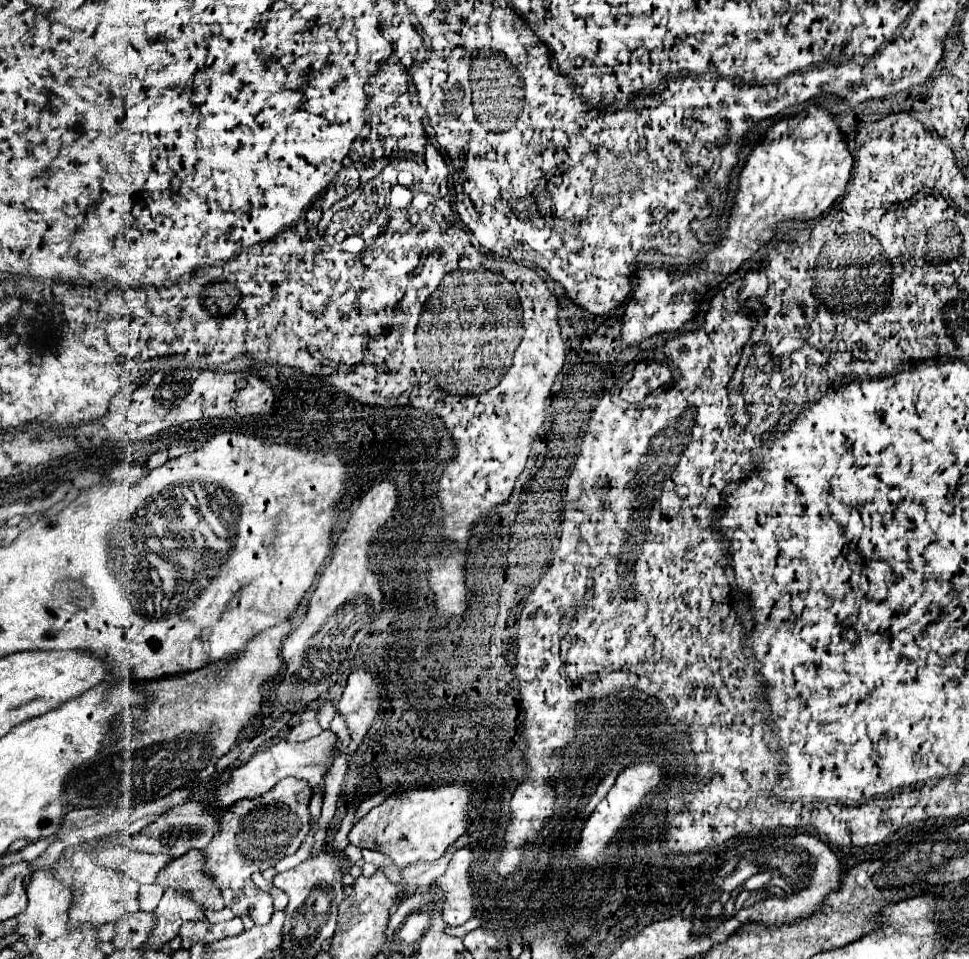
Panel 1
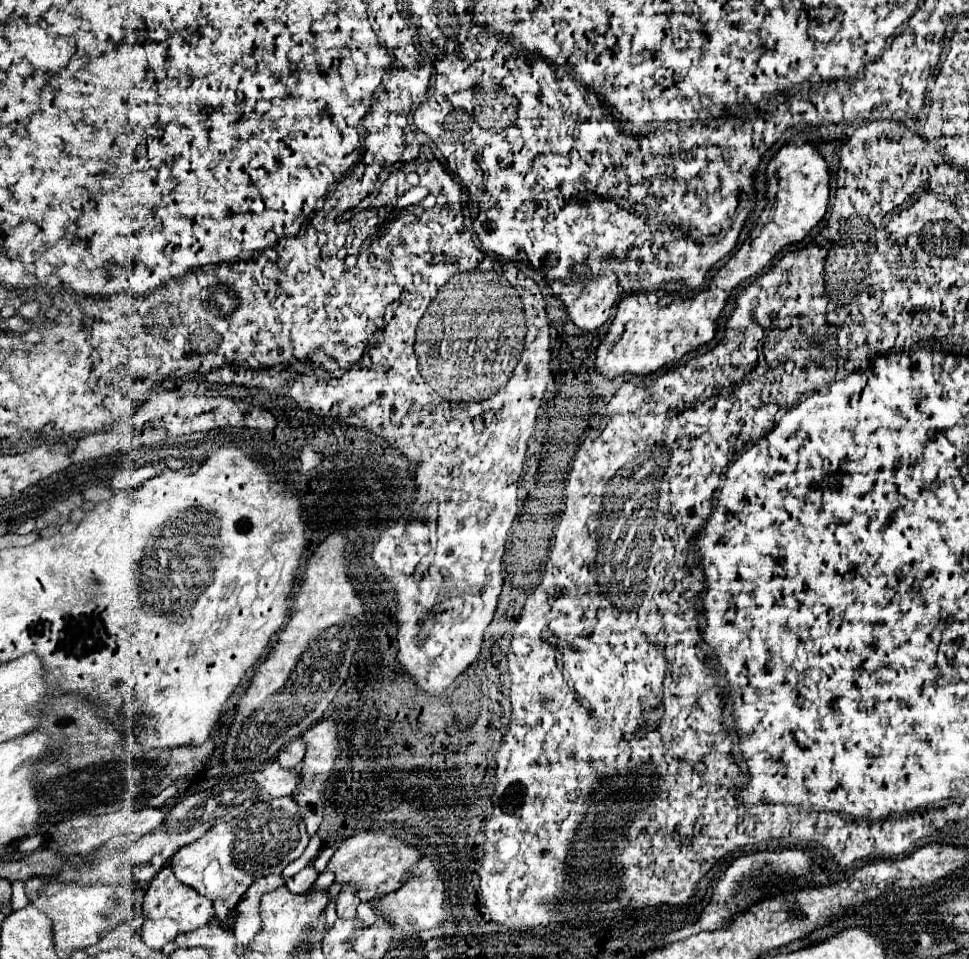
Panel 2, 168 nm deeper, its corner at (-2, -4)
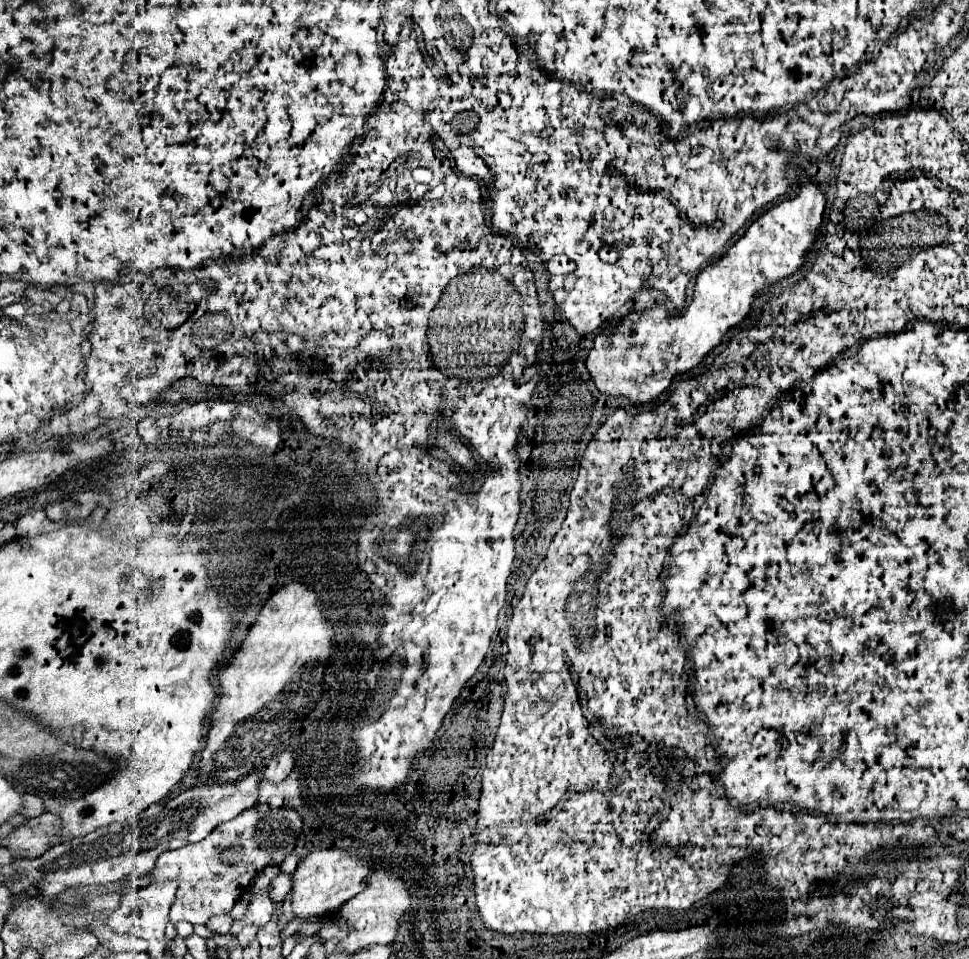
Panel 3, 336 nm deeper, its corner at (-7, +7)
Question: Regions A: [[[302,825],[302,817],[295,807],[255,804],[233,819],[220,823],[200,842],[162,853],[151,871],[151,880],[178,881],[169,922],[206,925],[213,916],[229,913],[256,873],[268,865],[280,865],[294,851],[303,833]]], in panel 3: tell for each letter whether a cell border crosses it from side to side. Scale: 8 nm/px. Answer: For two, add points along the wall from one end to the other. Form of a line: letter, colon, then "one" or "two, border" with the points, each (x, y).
A: one

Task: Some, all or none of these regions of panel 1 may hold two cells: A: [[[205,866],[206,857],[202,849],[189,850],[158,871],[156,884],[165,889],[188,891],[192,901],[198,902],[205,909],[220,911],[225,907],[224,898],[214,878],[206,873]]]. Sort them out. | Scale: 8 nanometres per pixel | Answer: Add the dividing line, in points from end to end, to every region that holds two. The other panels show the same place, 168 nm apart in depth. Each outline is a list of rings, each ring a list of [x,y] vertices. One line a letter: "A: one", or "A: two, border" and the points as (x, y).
A: one

